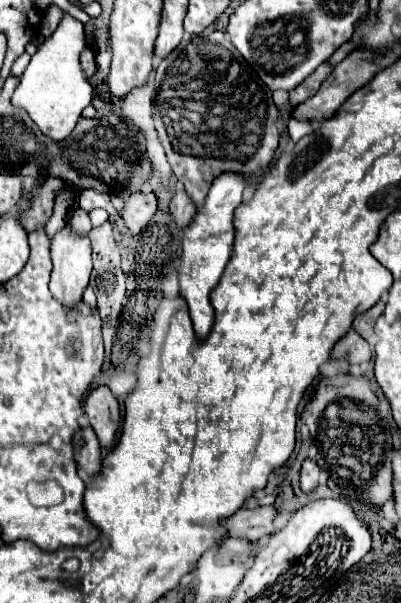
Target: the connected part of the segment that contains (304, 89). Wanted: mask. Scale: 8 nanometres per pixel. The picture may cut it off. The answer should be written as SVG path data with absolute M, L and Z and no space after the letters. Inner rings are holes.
M322 64L314 74L310 74L296 90L290 90L290 102L296 106L308 98L312 98L312 94L316 94L316 90L320 88L320 84L324 82L324 78L328 78L328 74L334 70L334 66L330 64Z

